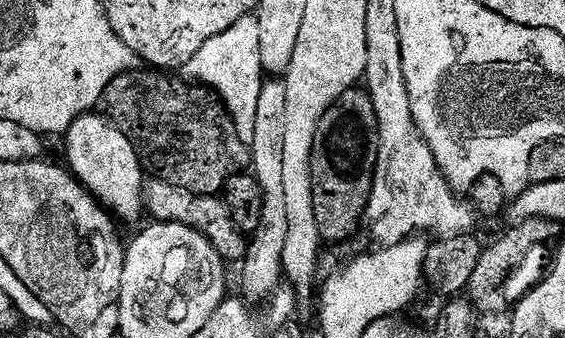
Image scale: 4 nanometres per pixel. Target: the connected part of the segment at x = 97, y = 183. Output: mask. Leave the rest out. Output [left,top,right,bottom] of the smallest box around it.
[65,111,146,222]

